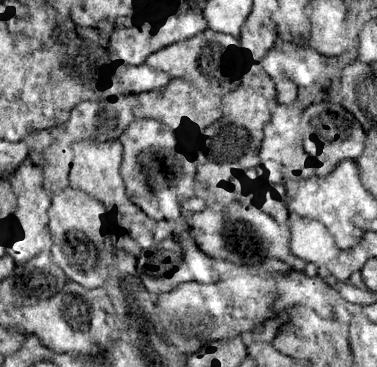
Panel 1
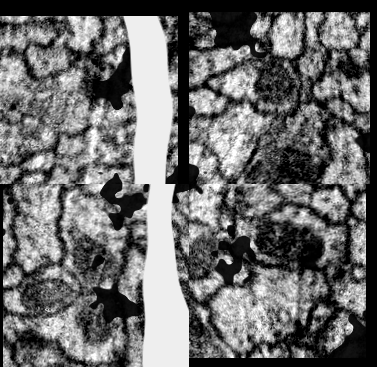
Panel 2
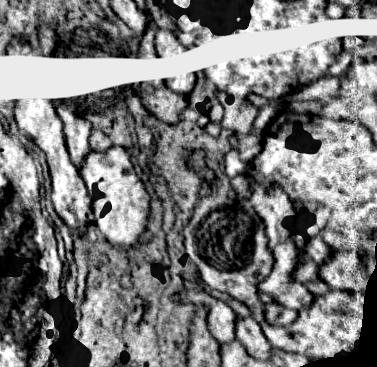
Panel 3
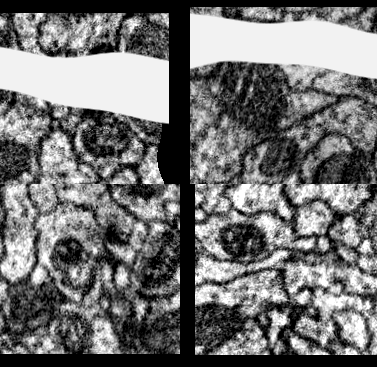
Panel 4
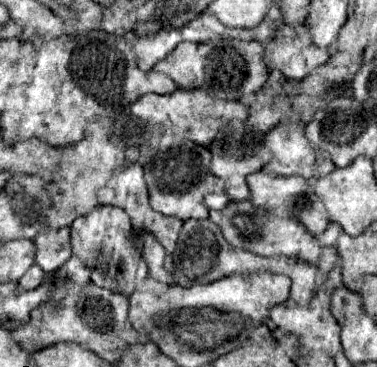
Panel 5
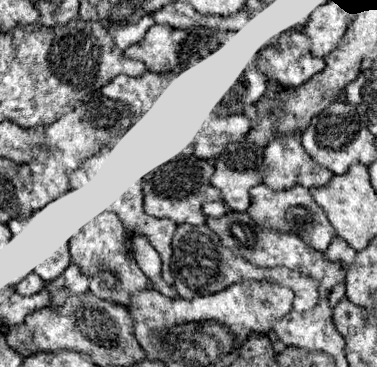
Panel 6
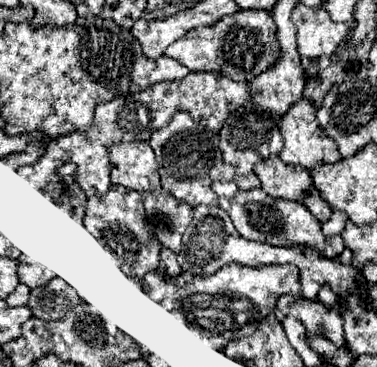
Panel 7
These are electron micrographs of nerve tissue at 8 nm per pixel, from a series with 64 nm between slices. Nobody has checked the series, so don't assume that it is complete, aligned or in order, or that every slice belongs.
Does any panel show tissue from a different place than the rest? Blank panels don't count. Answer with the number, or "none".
3

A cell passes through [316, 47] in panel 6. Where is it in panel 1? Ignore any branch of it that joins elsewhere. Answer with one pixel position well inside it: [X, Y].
[328, 14]

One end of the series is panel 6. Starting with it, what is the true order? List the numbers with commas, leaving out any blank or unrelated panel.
6, 5, 7, 4, 1, 2

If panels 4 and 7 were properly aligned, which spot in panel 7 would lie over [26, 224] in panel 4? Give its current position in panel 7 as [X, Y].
[74, 202]

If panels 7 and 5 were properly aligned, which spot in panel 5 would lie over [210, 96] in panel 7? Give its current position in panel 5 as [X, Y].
[199, 112]

